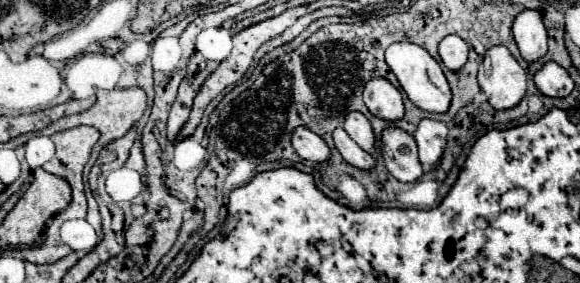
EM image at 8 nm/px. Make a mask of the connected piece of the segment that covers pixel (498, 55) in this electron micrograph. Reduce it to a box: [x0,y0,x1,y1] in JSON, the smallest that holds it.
[479,47,527,109]

